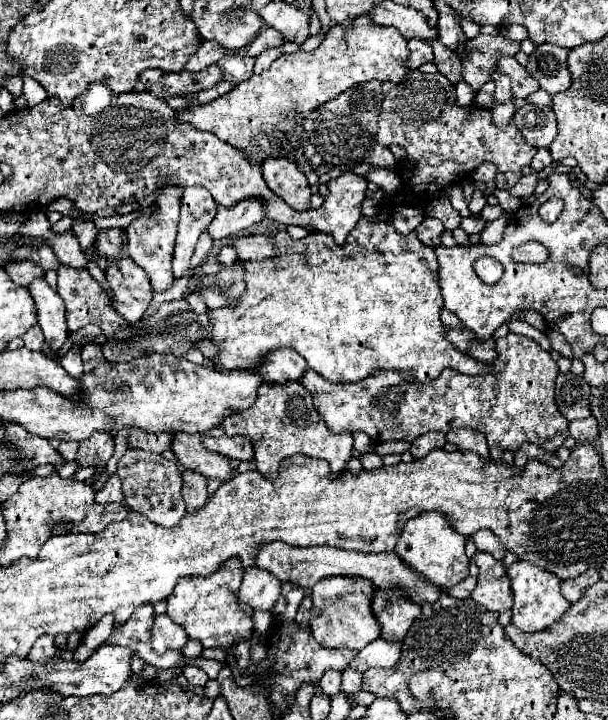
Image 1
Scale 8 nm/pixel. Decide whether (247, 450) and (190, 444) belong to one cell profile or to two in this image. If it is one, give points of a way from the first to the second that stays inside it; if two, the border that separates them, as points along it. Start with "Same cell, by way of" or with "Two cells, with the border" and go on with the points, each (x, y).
Two cells, with the border (202, 436), (202, 446), (205, 446), (205, 449), (224, 455), (227, 459), (230, 460)

